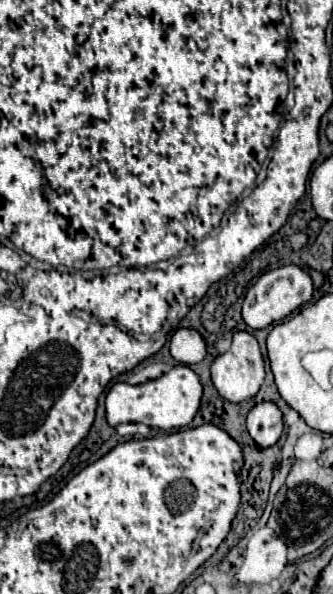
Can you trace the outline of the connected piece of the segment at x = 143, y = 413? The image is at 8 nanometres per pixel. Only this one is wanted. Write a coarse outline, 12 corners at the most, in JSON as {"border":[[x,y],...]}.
{"border":[[190,366],[106,394],[110,426],[184,428],[202,384]]}

